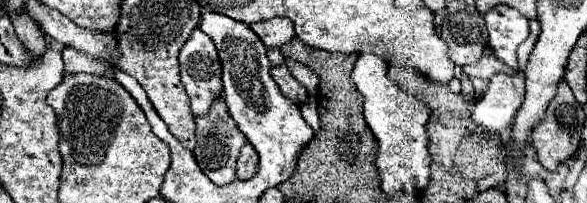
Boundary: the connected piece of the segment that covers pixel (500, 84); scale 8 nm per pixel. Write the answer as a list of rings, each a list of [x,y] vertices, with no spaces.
[[[498,73],[490,79],[484,97],[474,105],[472,121],[484,131],[502,135],[524,99],[524,75]]]

